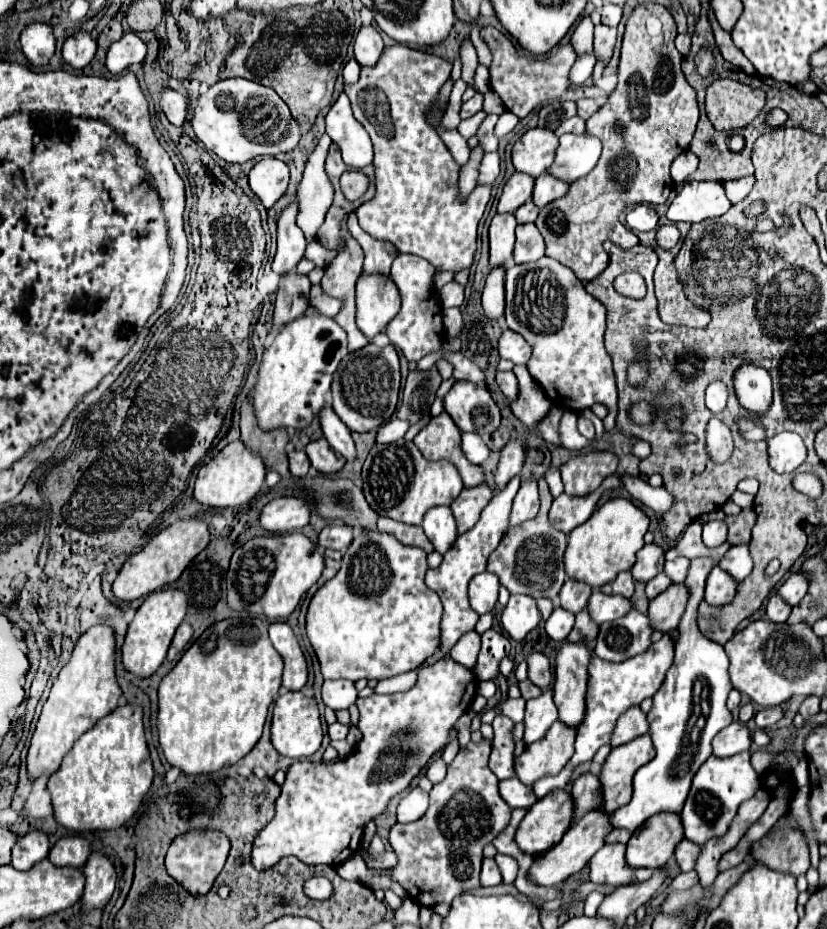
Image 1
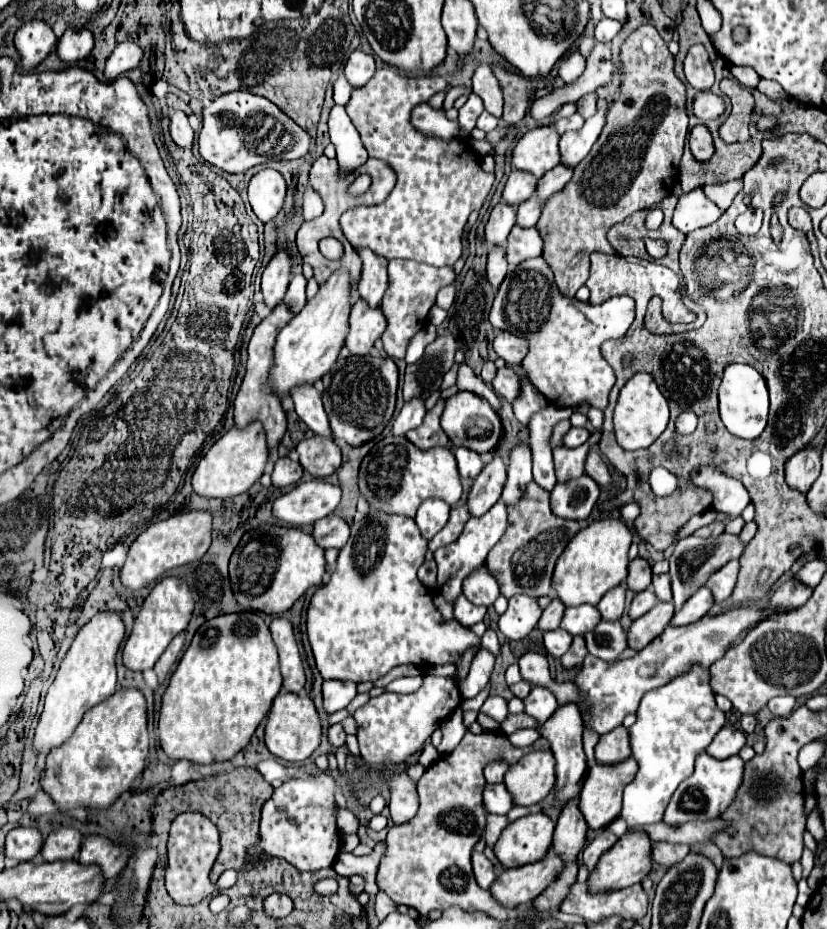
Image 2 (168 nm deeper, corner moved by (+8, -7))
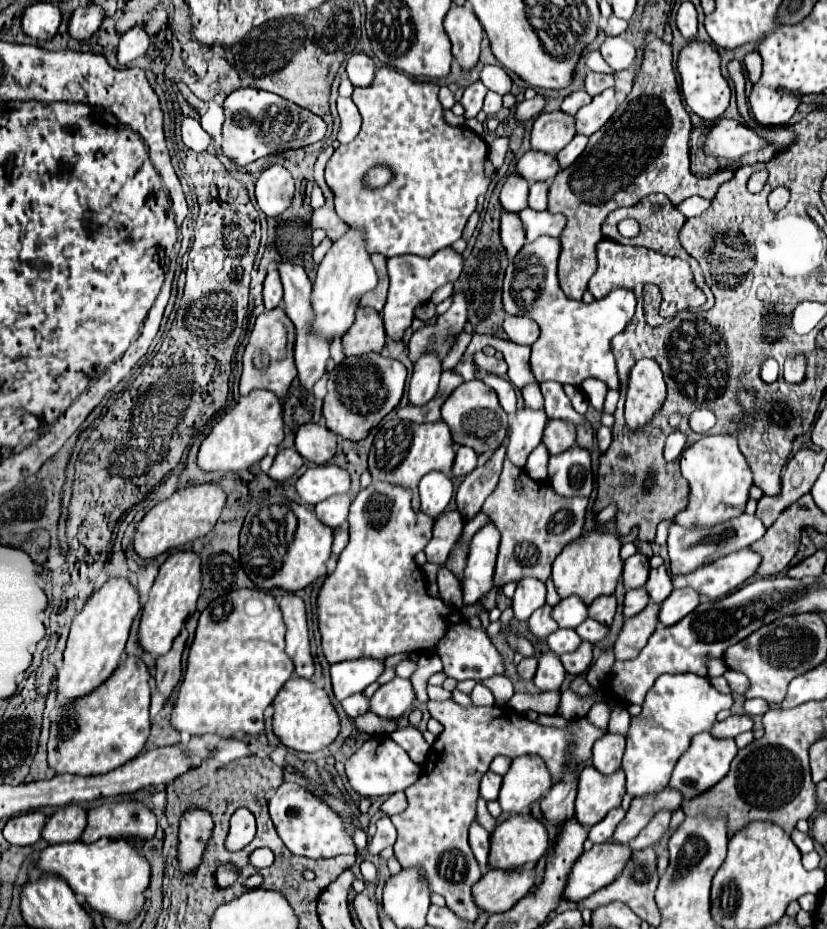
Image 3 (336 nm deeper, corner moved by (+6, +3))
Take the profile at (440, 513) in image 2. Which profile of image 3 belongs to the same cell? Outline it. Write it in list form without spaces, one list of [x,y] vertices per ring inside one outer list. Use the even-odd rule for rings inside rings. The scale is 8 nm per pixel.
[[[429,473],[419,483],[419,495],[421,495],[421,511],[437,519],[453,497],[453,483],[449,477],[443,477],[443,473]]]

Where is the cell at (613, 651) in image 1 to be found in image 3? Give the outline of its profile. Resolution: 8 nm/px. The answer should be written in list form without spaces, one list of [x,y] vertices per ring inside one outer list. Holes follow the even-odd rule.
[[[587,619],[583,621],[583,625],[579,625],[579,629],[575,629],[579,633],[581,639],[589,641],[589,643],[599,643],[601,639],[605,639],[609,635],[609,627],[595,621],[595,619]]]

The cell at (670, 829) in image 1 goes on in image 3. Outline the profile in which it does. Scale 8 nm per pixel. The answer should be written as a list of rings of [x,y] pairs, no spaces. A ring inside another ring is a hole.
[[[615,841],[593,845],[575,861],[565,889],[565,897],[577,903],[593,895],[595,891],[611,885],[621,875],[629,859],[629,845],[619,845]]]

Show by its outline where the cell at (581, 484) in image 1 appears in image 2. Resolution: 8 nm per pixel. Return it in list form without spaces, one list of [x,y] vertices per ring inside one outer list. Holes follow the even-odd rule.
[[[601,432],[593,433],[587,443],[575,449],[567,449],[565,445],[555,447],[553,449],[553,459],[555,459],[555,473],[557,473],[557,481],[567,481],[571,477],[583,475],[585,473],[585,459],[587,459],[587,451],[592,444],[600,441]]]

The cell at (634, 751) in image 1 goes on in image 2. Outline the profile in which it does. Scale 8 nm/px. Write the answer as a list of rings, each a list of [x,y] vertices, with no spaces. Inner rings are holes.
[[[629,757],[623,763],[607,765],[607,767],[605,765],[595,765],[589,771],[591,773],[587,773],[587,777],[583,781],[581,795],[579,795],[579,809],[581,809],[587,825],[591,829],[599,831],[599,829],[605,829],[609,823],[613,823],[619,817],[619,813],[621,813],[621,795],[623,795],[625,785],[633,781],[635,771],[637,771],[637,763]]]

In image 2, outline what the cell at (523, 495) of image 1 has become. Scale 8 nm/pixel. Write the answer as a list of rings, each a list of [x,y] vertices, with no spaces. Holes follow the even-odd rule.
[[[517,443],[511,449],[509,455],[509,467],[507,467],[507,483],[503,487],[501,499],[509,505],[517,503],[521,497],[523,487],[533,481],[531,475],[531,449],[527,443]]]

